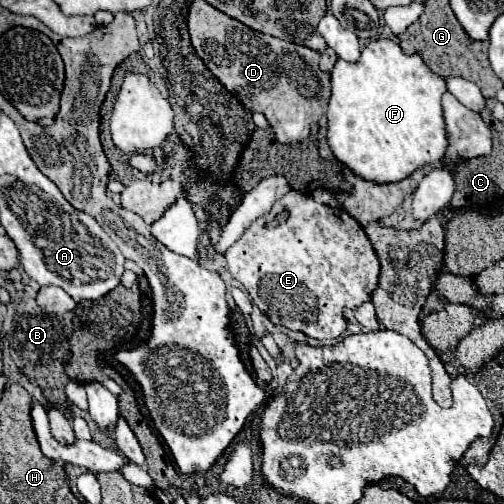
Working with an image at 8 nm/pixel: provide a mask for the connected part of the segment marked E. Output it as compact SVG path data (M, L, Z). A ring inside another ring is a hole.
M291 190L291 192L285 196L285 200L287 200L287 206L289 206L289 208L287 208L287 214L289 214L287 220L281 222L279 226L251 226L251 228L247 228L247 230L243 232L243 236L241 236L233 246L227 248L227 252L225 252L227 268L229 268L231 276L233 276L235 280L239 280L239 282L247 288L247 292L249 292L251 298L253 298L253 302L261 308L263 314L267 314L267 316L271 318L271 322L281 324L281 326L285 326L285 328L289 328L289 330L305 332L307 336L317 338L317 340L331 340L331 338L337 338L337 336L341 336L343 330L345 330L345 320L343 320L343 314L341 314L343 308L355 308L355 306L359 306L359 304L371 300L371 294L373 294L373 290L375 290L375 286L377 286L379 260L377 260L377 256L375 256L375 252L373 252L373 246L371 246L367 234L363 232L363 228L357 224L355 218L349 218L349 214L347 214L343 208L331 208L331 206L325 206L325 204L317 204L309 194L303 194L303 192L297 192L297 190Z

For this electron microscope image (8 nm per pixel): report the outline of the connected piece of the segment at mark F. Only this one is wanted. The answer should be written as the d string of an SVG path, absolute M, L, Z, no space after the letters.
M371 40L361 52L357 62L337 60L331 70L331 100L327 108L327 142L345 166L349 166L361 178L387 184L399 182L413 174L417 168L437 164L443 160L447 138L441 110L441 96L447 92L447 82L431 74L421 54L405 54L395 40Z

